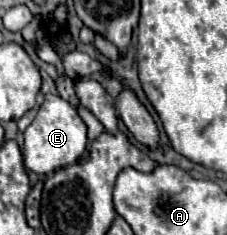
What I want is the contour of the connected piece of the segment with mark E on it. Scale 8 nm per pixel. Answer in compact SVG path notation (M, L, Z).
M44 95L44 101L34 117L34 121L24 131L24 165L26 169L46 175L60 167L76 163L88 145L86 125L76 113L76 109L64 101L60 95Z

